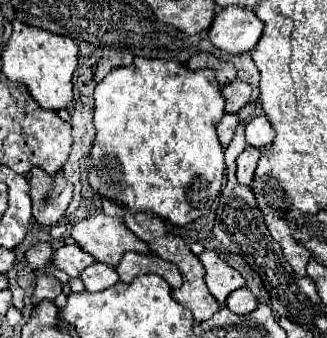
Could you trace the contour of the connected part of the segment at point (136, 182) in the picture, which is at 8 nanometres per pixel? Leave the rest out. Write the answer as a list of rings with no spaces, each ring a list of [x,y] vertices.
[[[137,57],[133,61],[131,67],[117,67],[113,69],[109,75],[105,75],[105,79],[97,85],[95,89],[95,141],[91,147],[91,153],[87,157],[87,181],[91,183],[91,189],[97,197],[101,199],[109,199],[115,205],[127,207],[131,213],[153,213],[157,217],[169,219],[173,225],[187,225],[191,221],[195,221],[197,217],[205,215],[213,203],[213,199],[217,197],[221,183],[223,183],[223,173],[225,173],[225,163],[223,163],[223,149],[219,147],[219,139],[215,133],[217,123],[223,117],[223,107],[225,107],[225,99],[221,95],[221,87],[215,81],[213,71],[209,69],[199,69],[199,71],[187,71],[185,67],[181,67],[179,63],[173,61],[163,61],[163,59],[141,59]]]

